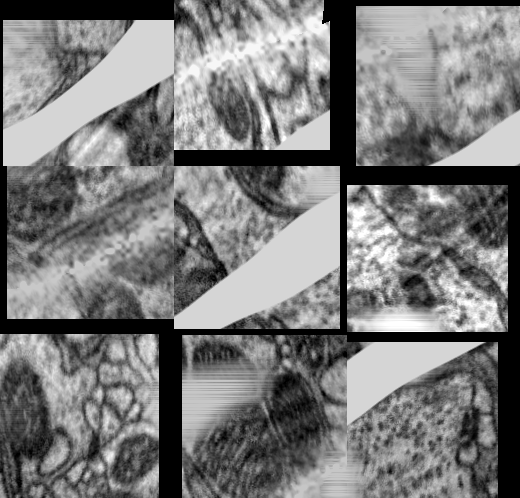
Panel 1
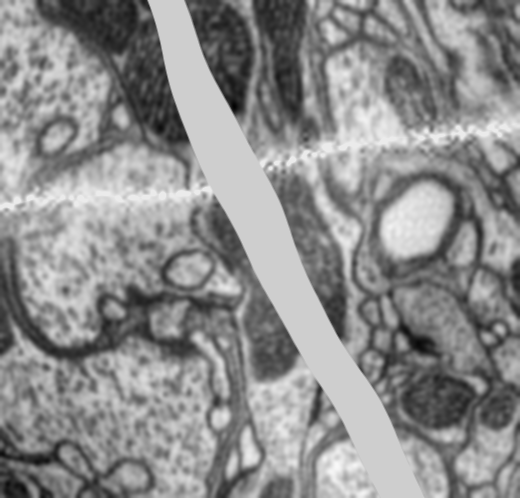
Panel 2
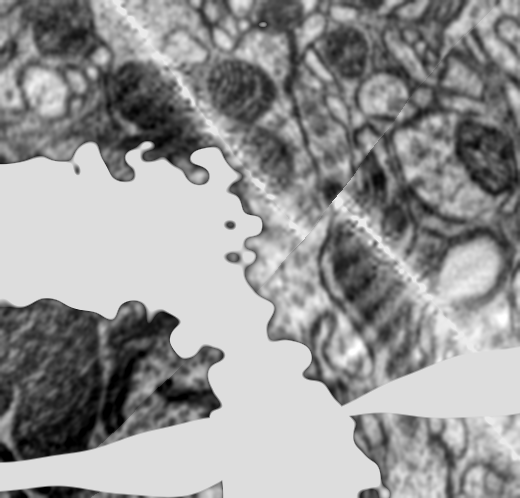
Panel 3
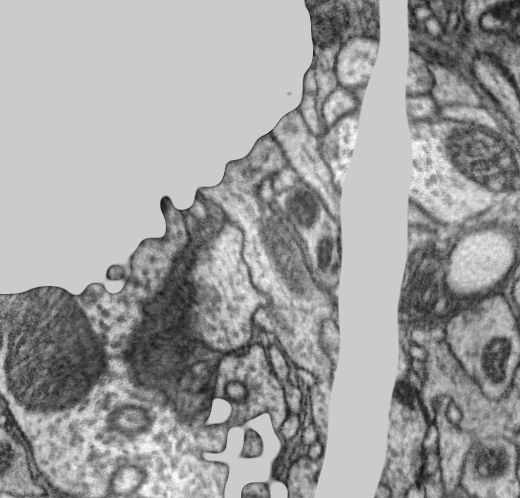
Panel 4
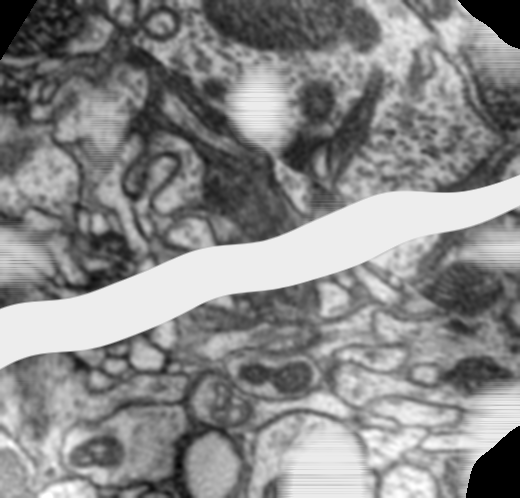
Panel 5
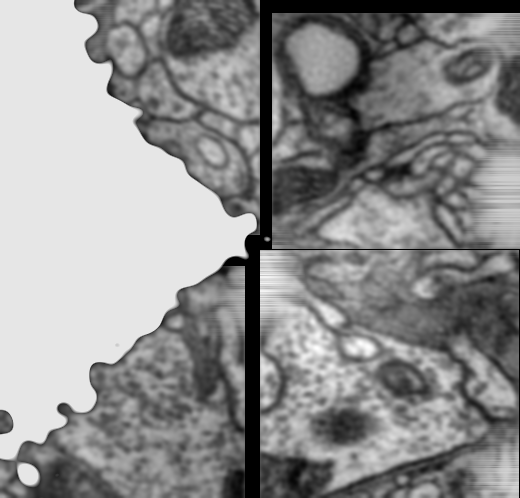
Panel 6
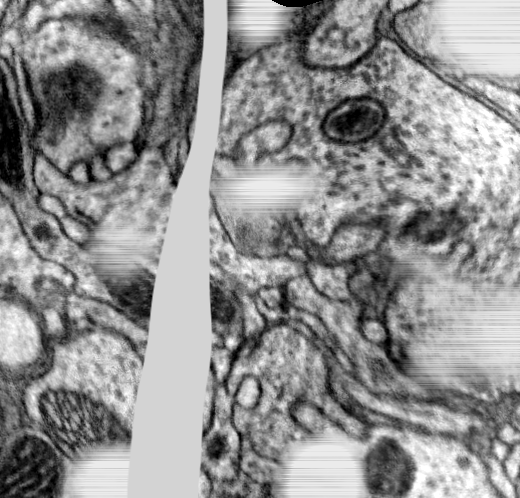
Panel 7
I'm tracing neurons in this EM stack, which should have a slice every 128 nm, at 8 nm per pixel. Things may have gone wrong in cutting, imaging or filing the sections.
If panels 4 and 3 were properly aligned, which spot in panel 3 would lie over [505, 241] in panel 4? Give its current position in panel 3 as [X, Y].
[503, 242]

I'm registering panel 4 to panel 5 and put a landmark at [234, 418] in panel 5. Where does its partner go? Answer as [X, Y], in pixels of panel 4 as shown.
[434, 260]

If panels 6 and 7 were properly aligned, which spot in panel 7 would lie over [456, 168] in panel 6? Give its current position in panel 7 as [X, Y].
[65, 176]

